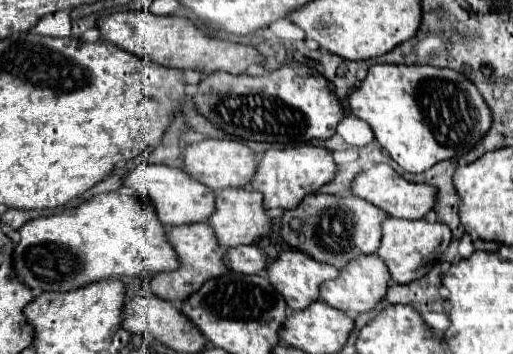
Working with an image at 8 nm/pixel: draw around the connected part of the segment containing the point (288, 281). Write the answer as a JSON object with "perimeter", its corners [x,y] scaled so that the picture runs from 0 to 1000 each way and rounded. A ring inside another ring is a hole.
{"perimeter":[[[583,706],[548,712],[548,723],[520,751],[528,802],[556,836],[567,876],[591,876],[622,842],[622,808],[634,791],[661,780],[661,763],[645,746],[610,734]]]}

